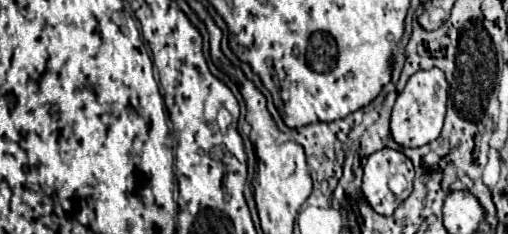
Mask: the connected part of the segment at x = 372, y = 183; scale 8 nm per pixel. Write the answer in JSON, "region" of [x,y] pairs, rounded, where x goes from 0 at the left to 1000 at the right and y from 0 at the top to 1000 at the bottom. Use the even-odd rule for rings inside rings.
{"region":[[[748,637],[732,654],[717,705],[713,748],[713,825],[728,885],[748,919],[772,919],[780,885],[807,833],[813,812],[815,714],[807,679],[776,637]],[[780,739],[791,739],[803,774],[799,808],[787,833],[764,816],[764,765]]]}

